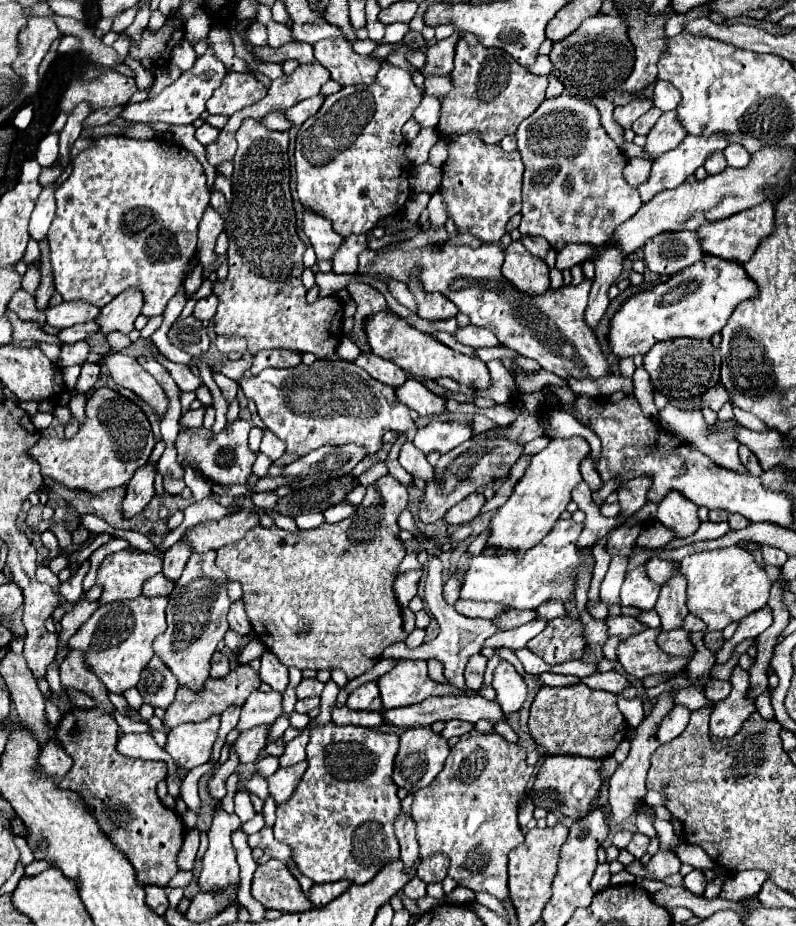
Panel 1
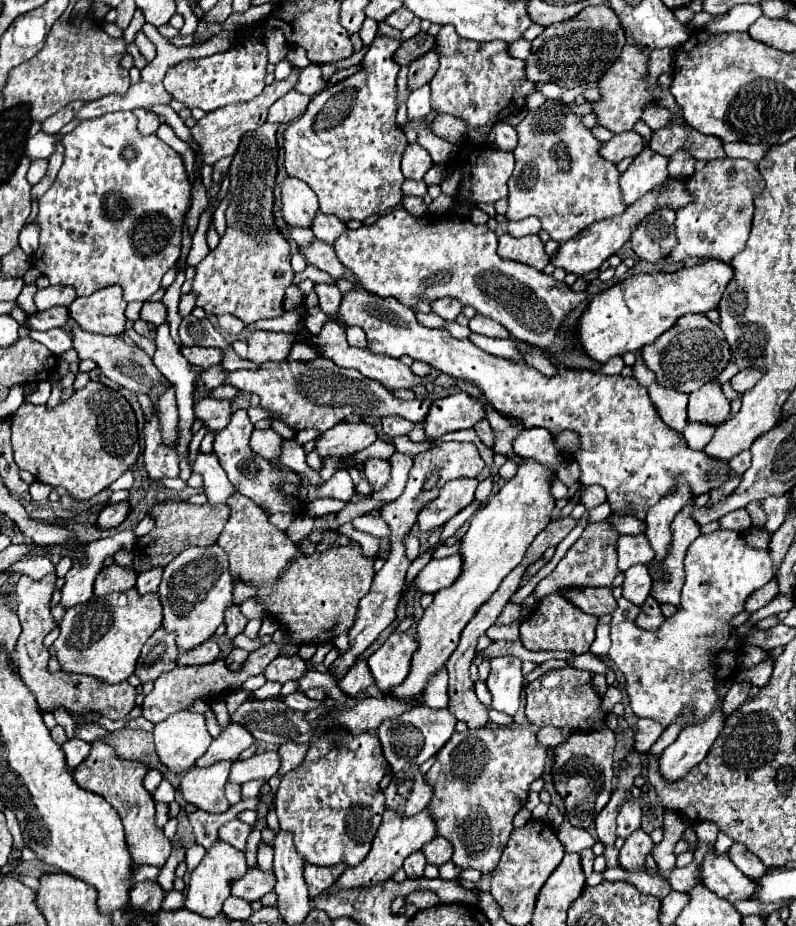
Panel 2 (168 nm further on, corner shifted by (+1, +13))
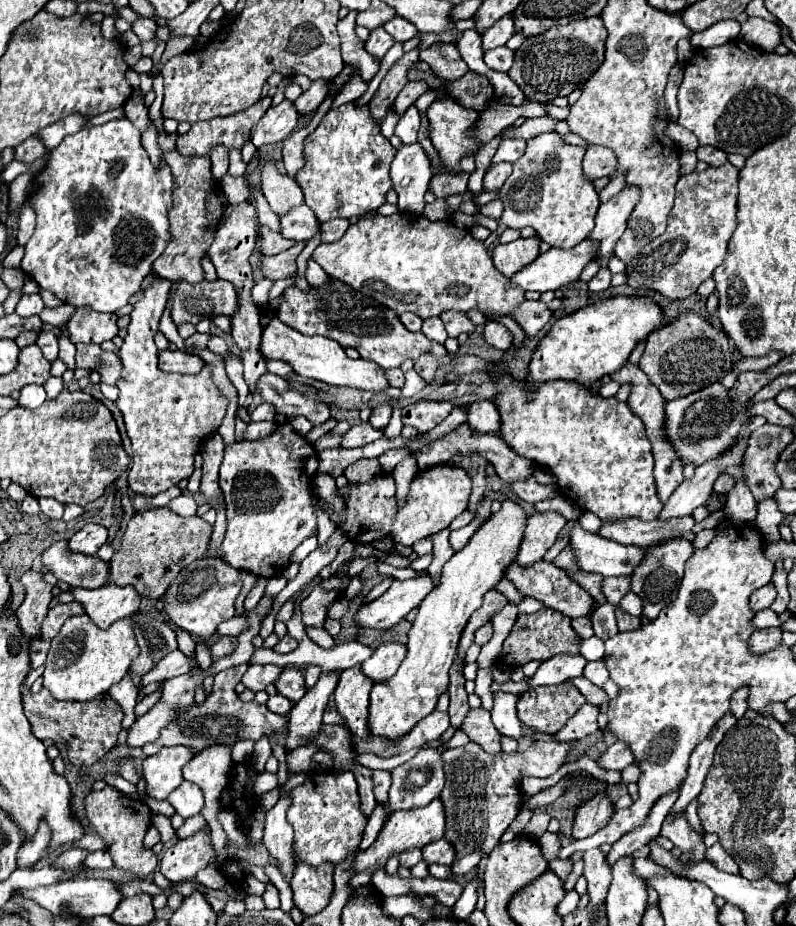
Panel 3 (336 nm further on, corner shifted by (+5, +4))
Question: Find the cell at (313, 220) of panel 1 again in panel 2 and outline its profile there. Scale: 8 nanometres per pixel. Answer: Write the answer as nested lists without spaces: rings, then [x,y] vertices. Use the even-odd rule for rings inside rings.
[[[289,177],[283,183],[281,199],[283,199],[285,221],[293,227],[309,229],[311,219],[315,219],[319,211],[319,201],[317,201],[315,191],[307,183]]]

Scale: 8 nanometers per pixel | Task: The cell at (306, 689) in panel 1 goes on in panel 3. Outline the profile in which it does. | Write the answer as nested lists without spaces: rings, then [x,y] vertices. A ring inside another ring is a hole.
[[[249,664],[247,672],[243,674],[241,682],[253,690],[253,692],[259,692],[259,690],[265,690],[265,686],[273,684],[277,680],[277,676],[281,674],[283,668],[275,666],[275,664]]]

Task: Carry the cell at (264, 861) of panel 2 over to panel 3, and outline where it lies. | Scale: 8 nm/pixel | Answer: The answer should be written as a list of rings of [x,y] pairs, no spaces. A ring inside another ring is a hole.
[[[267,884],[263,900],[265,900],[265,908],[269,908],[269,910],[273,910],[273,908],[279,906],[279,892],[277,892],[277,888],[273,884]]]

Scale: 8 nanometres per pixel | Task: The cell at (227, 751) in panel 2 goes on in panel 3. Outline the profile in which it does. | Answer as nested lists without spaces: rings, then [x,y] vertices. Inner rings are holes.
[[[209,746],[203,752],[195,754],[191,762],[183,768],[183,778],[187,782],[197,784],[203,790],[205,806],[201,816],[207,820],[211,828],[211,840],[217,854],[225,852],[227,834],[219,820],[215,820],[215,812],[219,812],[219,798],[223,788],[231,778],[231,748],[229,746]]]

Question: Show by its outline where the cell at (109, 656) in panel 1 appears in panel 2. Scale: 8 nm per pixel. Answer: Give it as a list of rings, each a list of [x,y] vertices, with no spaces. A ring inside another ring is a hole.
[[[133,587],[123,593],[93,597],[87,603],[65,611],[61,633],[53,643],[57,649],[57,661],[67,673],[85,673],[107,683],[121,683],[133,675],[141,647],[153,631],[159,629],[161,621],[163,613],[157,593],[139,595]]]

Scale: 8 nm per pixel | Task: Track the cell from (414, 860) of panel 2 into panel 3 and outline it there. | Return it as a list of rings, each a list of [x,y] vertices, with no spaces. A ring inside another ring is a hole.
[[[411,848],[411,850],[399,854],[399,864],[405,866],[405,868],[415,866],[419,860],[421,860],[421,850],[419,850],[419,848]]]

